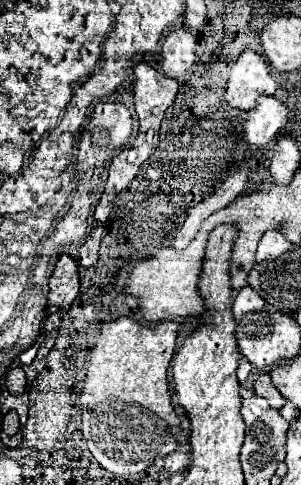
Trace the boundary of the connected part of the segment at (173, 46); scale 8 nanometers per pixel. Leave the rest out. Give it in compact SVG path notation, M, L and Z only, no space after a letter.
M177 29L163 43L163 71L177 81L195 63L195 31Z

